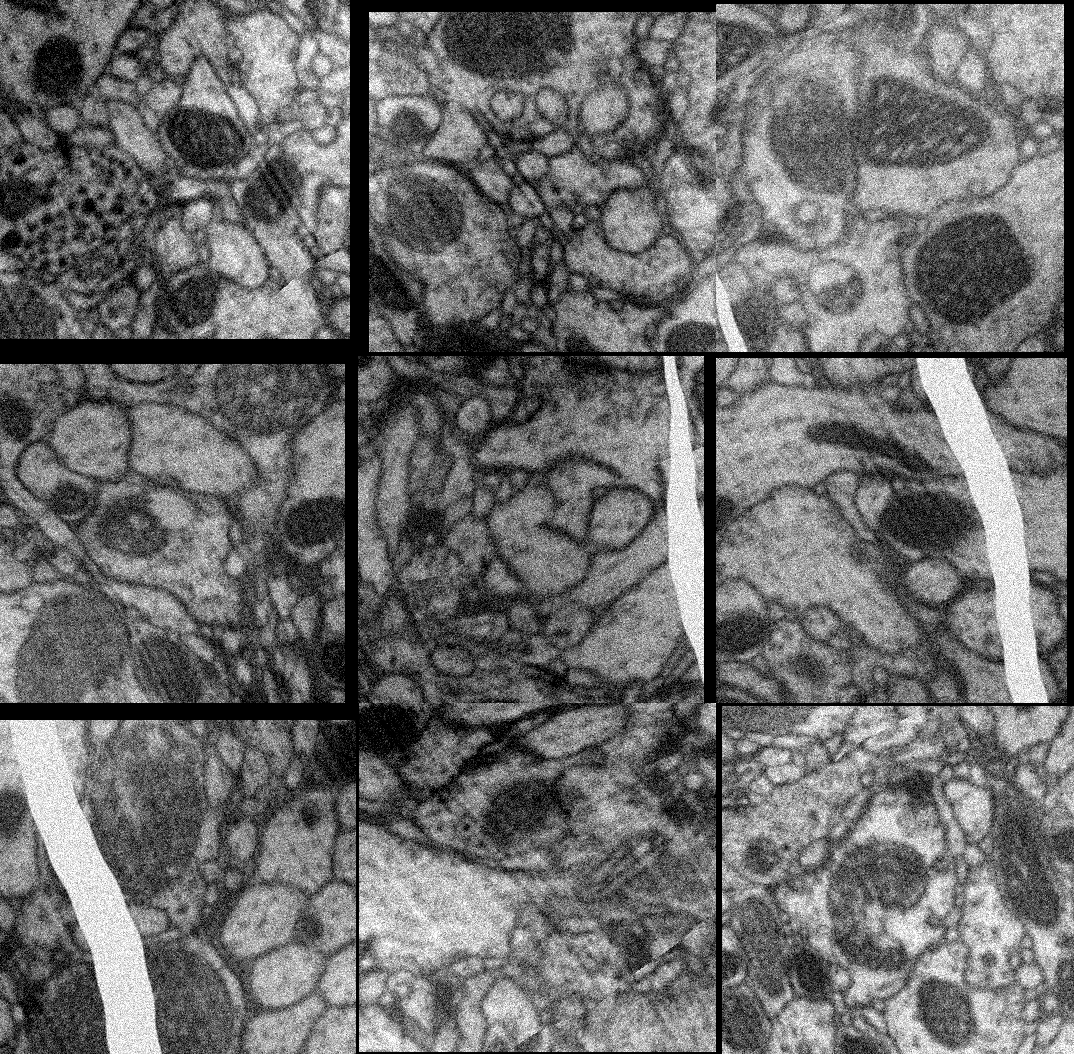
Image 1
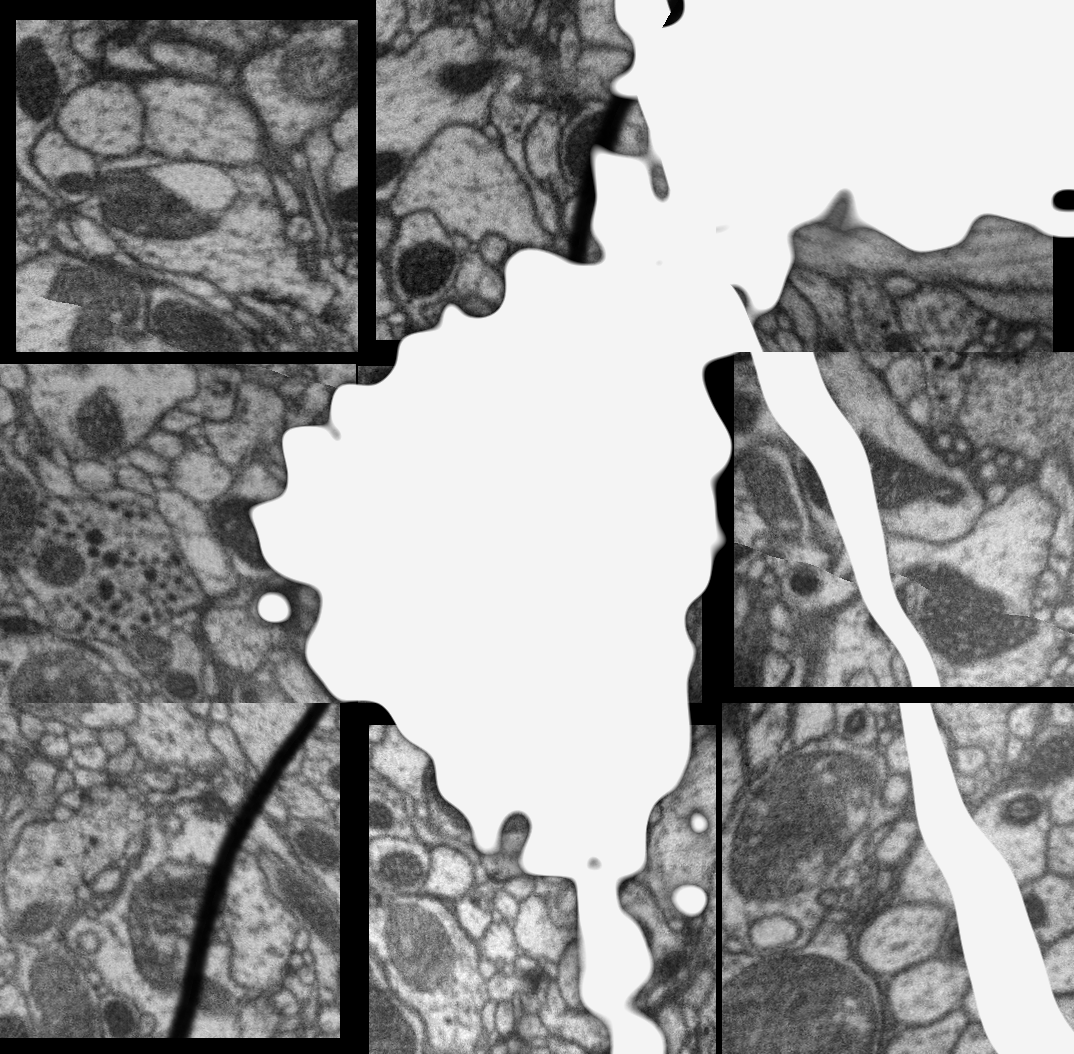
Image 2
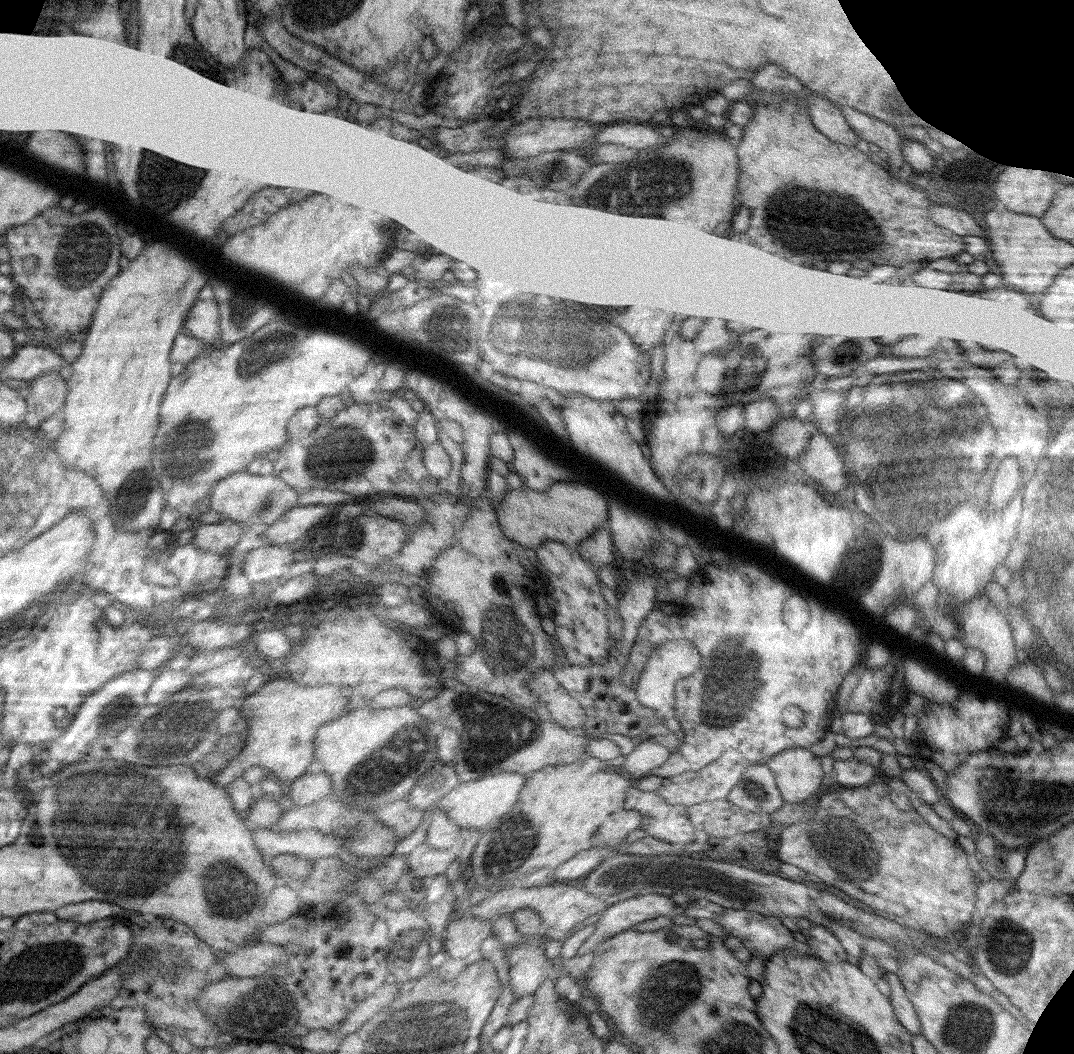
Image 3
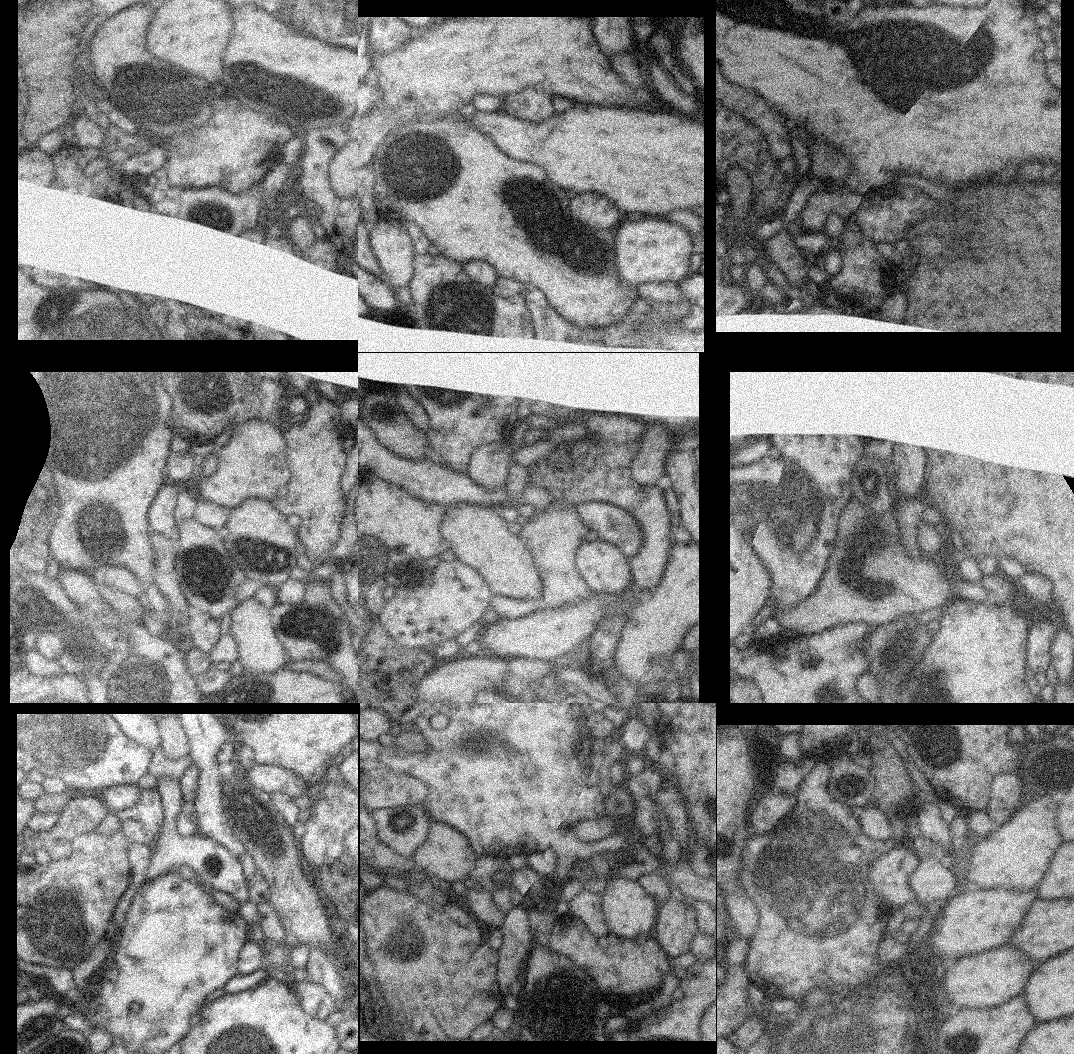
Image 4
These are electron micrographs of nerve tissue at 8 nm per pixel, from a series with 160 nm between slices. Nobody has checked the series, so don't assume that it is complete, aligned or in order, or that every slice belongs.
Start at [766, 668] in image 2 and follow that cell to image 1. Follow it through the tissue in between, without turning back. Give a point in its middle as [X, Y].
[788, 345]

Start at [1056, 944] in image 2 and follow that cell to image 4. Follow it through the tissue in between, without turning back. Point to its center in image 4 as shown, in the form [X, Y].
[1067, 984]

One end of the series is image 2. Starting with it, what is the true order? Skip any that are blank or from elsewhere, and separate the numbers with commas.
2, 1, 3, 4

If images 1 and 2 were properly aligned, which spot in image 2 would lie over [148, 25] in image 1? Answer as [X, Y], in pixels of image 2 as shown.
[199, 409]

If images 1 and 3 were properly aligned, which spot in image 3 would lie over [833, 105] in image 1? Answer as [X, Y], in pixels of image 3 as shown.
[555, 308]

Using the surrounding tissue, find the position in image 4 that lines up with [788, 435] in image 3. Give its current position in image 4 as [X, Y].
[781, 760]

